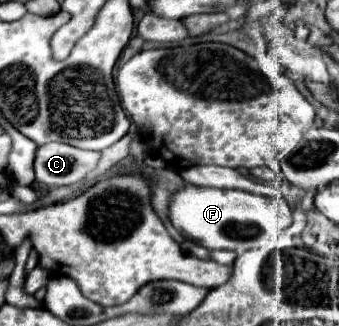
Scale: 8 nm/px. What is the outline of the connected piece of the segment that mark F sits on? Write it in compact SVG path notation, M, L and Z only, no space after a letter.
M187 185L177 189L177 193L171 197L169 217L173 227L185 239L193 239L197 245L207 247L209 251L225 247L243 253L281 235L283 229L291 225L291 207L285 203L285 199L271 199L237 189Z

